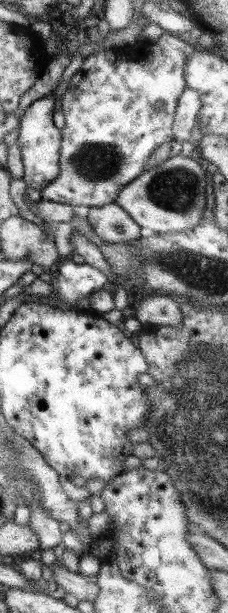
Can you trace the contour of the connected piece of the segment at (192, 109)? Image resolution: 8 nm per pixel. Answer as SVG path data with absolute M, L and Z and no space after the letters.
M186 88L178 97L172 123L172 139L176 141L188 141L190 130L194 126L194 120L200 109L198 93Z

